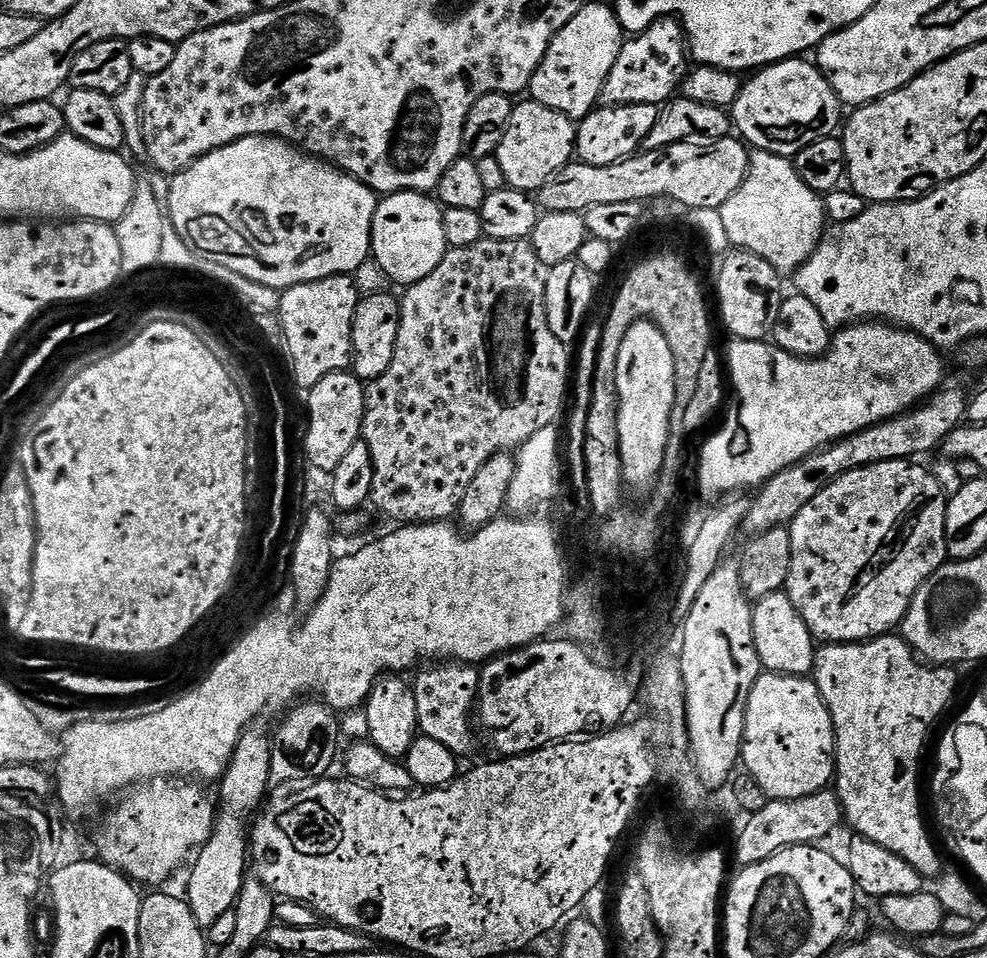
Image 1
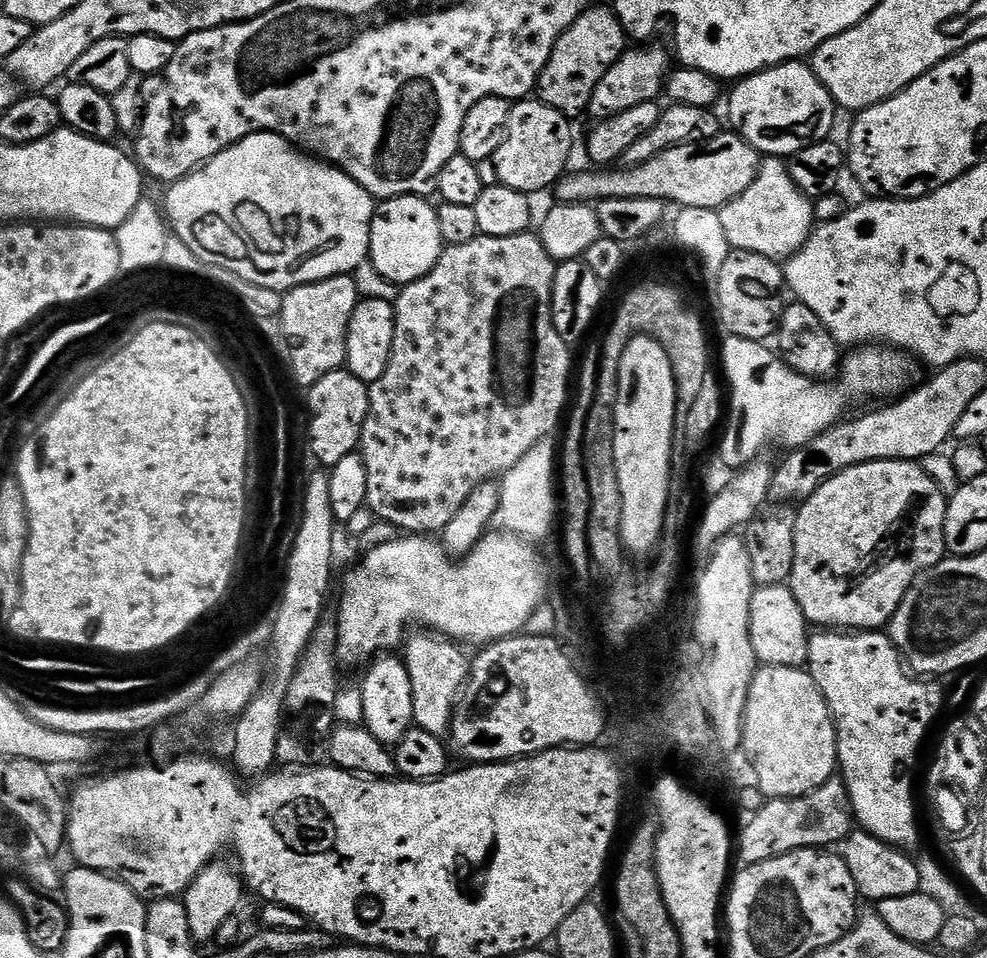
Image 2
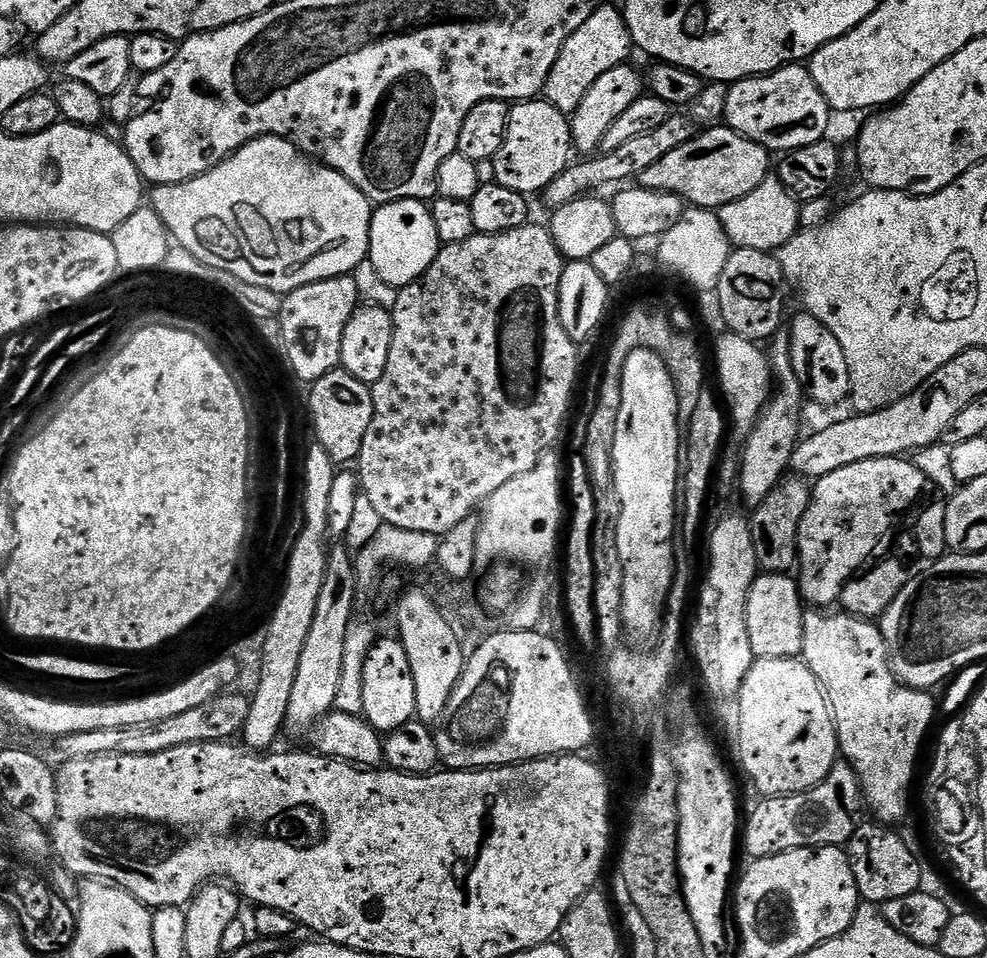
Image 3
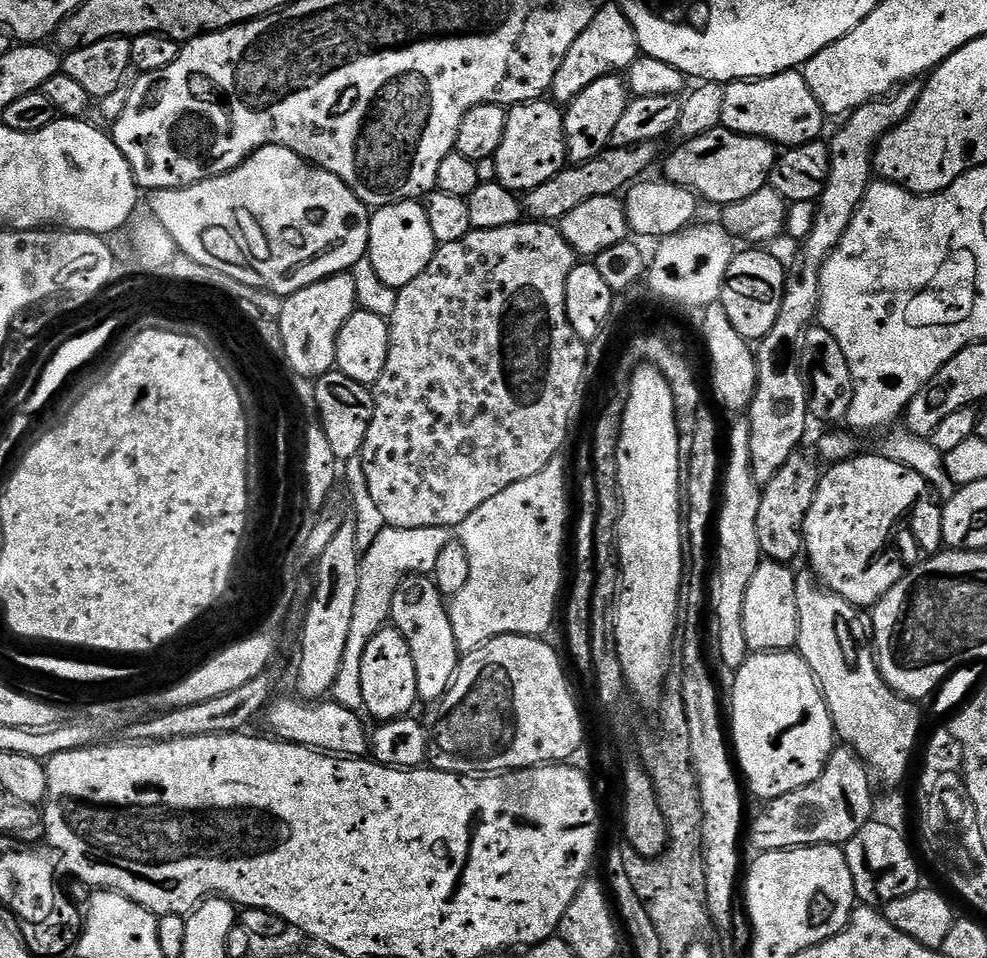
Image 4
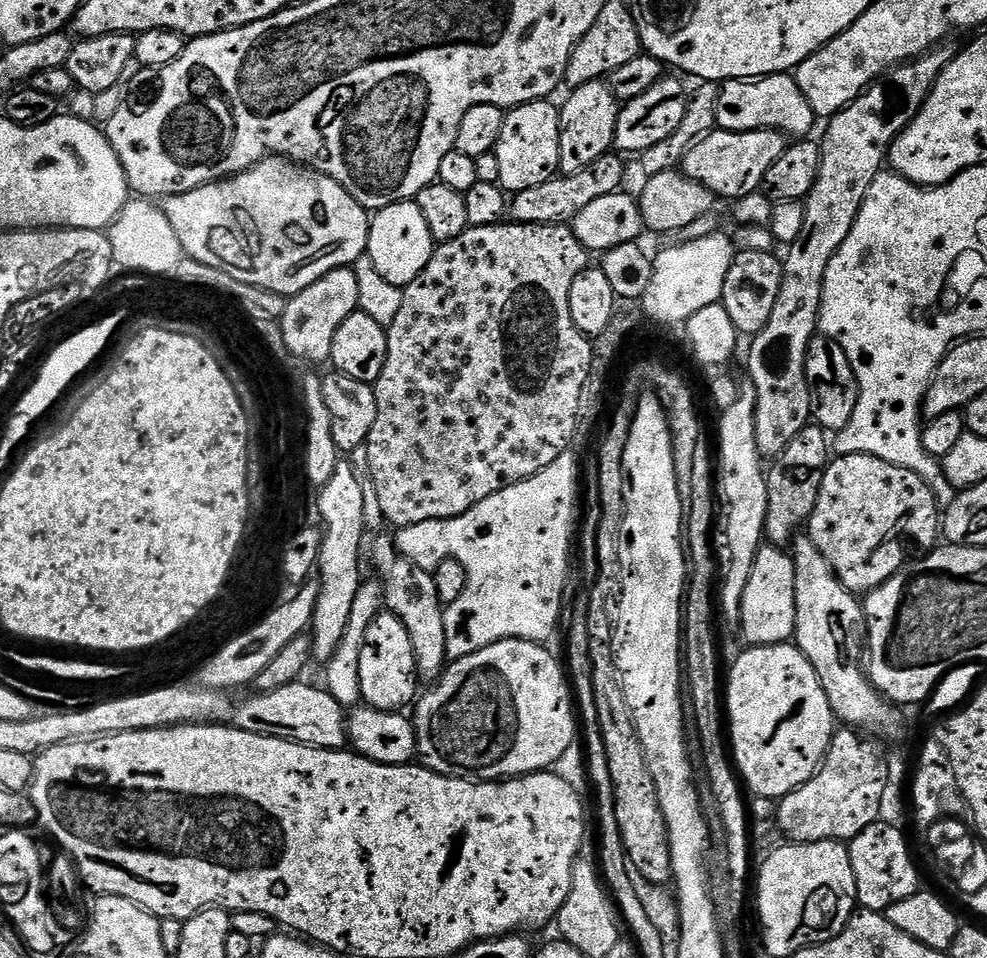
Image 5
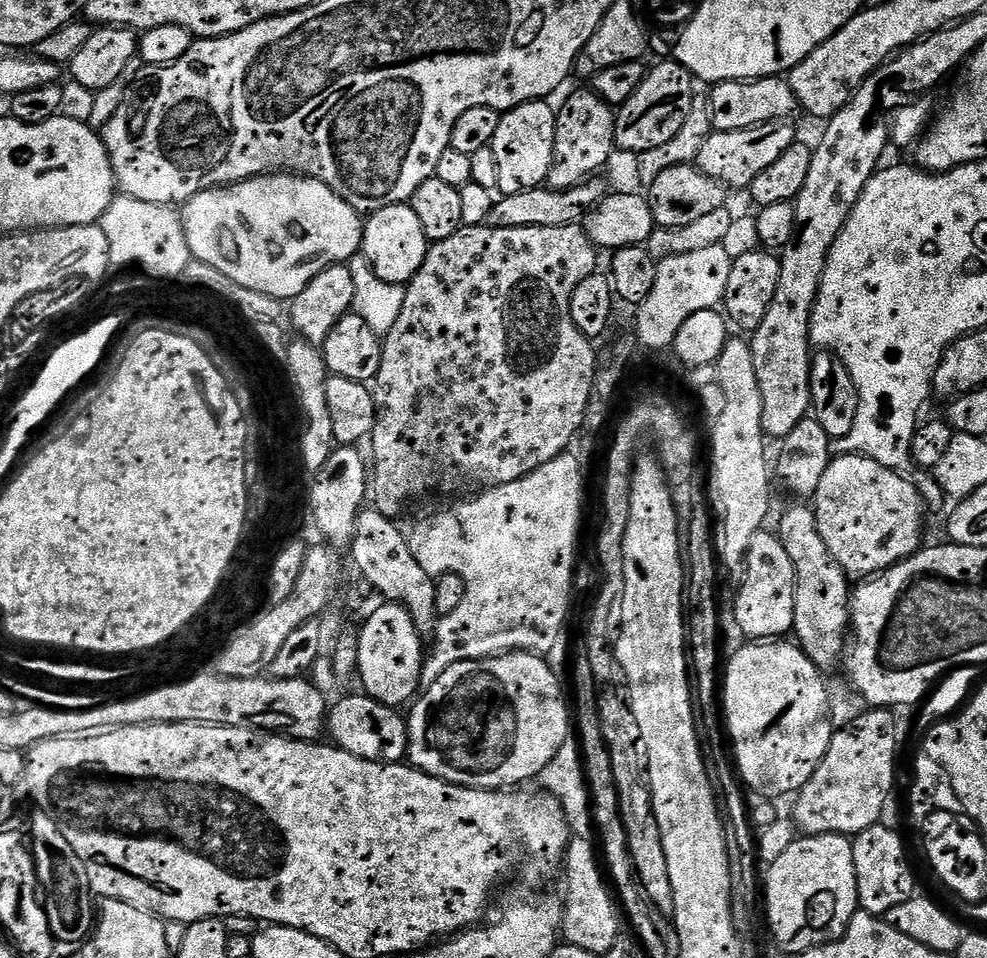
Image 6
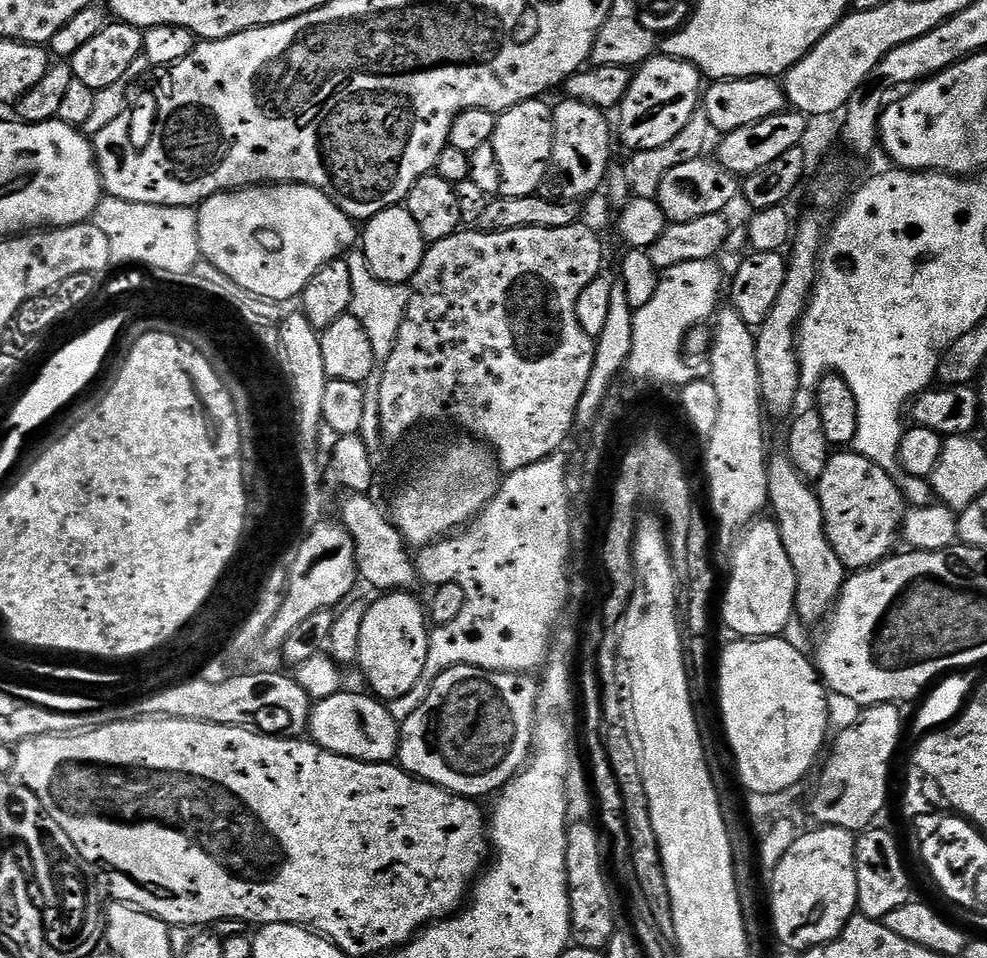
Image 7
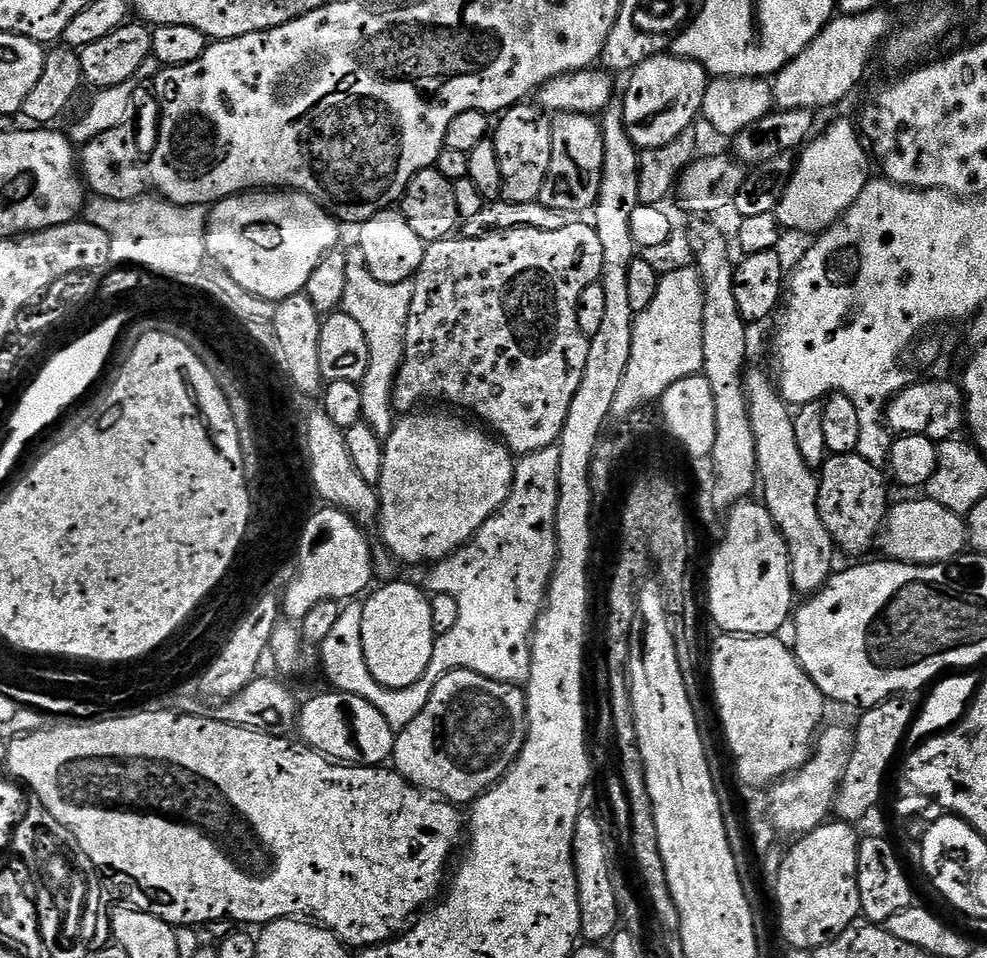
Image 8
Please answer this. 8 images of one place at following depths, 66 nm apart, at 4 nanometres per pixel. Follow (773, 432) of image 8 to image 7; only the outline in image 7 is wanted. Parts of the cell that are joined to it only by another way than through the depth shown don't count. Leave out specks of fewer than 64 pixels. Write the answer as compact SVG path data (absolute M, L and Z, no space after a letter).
M773 455L768 461L768 502L782 546L786 546L786 558L790 558L790 566L794 566L795 615L799 619L801 616L808 624L815 620L823 621L831 613L836 597L844 588L846 569L828 541L817 489L798 474L787 455Z

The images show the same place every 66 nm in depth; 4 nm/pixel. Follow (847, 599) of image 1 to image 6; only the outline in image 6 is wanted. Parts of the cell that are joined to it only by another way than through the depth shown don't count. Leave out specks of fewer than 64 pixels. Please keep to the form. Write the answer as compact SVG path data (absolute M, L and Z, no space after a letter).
M837 455L833 458L830 466L826 466L826 474L822 474L822 482L818 482L818 490L814 497L818 534L822 534L822 542L826 542L830 554L834 554L838 566L842 566L847 576L875 578L893 568L895 564L913 556L921 547L920 531L924 528L926 509L920 491L909 477L865 456L851 455Z

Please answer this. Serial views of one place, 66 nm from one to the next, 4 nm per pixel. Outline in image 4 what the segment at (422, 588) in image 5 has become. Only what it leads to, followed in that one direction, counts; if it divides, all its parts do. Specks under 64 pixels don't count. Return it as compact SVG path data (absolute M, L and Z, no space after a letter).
M409 574L395 587L390 624L400 631L402 638L406 638L406 646L410 646L410 658L414 658L414 678L418 678L417 697L421 701L441 700L452 684L462 655L458 638L454 638L446 597L428 574Z

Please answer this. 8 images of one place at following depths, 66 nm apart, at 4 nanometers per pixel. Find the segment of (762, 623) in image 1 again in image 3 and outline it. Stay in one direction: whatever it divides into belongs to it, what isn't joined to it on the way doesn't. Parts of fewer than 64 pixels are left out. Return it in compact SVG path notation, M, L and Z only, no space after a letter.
M778 572L757 575L746 602L746 630L750 634L753 657L797 659L802 653L805 611L800 585L791 575Z

